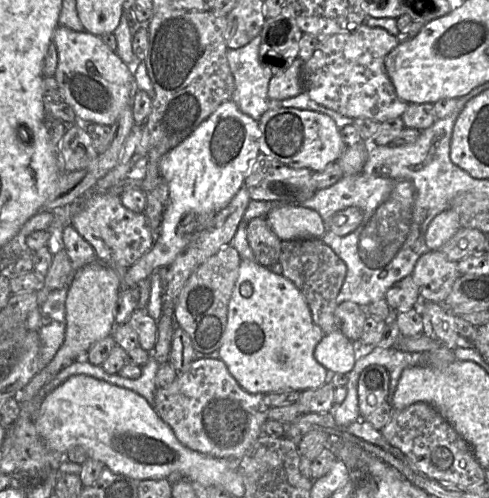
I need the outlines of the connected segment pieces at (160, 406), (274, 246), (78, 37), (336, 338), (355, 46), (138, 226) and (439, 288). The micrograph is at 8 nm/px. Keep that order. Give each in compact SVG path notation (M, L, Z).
M203 358L192 361L170 386L156 390L154 409L184 446L216 458L240 460L262 435L262 426L268 419L270 407L265 404L264 395L242 389L220 358Z
M256 217L247 222L246 234L258 263L271 267L278 262L282 240L272 231L265 217Z
M58 26L53 33L53 43L58 52L54 78L76 114L77 123L99 123L112 126L121 111L132 100L137 90L132 68L122 61L101 39L88 32L76 32Z
M333 331L317 344L314 357L326 369L348 374L355 364L354 342L341 331Z
M362 23L357 28L355 28L352 31L344 32L344 33L338 33L333 34L331 36L326 37L325 39L320 39L319 44L314 51L314 54L312 57L307 60L303 65L303 82L304 82L304 90L307 91L309 97L315 101L316 103L327 107L329 109L332 109L344 116L350 117L350 118L359 118L359 117L366 117L370 118L372 120L375 120L379 123L384 122L386 120L392 119L392 118L398 118L401 117L402 114L405 112L405 110L408 107L408 103L401 100L395 91L395 87L393 83L391 82L386 69L385 69L385 58L386 56L399 44L396 36L390 34L387 30L381 27L369 27L365 23Z
M98 193L87 199L71 220L71 225L93 247L97 259L107 264L129 267L147 253L154 244L144 213L135 213L123 206L120 196Z
M432 250L420 256L411 275L419 289L420 302L429 301L434 303L443 303L445 301L454 282L460 276L457 262L448 260L440 251Z

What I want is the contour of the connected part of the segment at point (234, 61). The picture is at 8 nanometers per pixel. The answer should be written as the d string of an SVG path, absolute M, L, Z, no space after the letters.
M261 35L241 48L227 50L227 60L235 80L232 100L238 109L256 121L269 109L268 85L273 74L259 61Z

